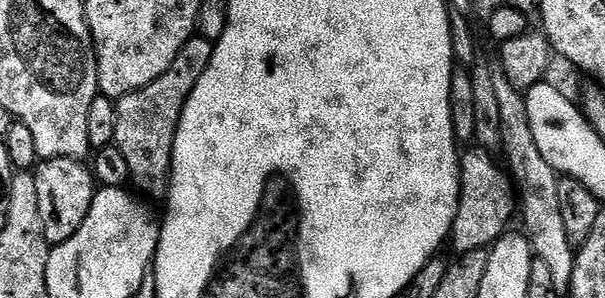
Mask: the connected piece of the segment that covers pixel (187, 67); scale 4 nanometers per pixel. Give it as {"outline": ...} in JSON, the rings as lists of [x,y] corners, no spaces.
{"outline":[[[193,36],[183,45],[183,51],[173,60],[171,67],[157,76],[157,80],[145,84],[145,88],[131,90],[116,101],[117,132],[113,145],[124,156],[130,185],[135,185],[134,189],[140,195],[166,199],[171,189],[171,153],[175,147],[175,133],[185,104],[213,55],[215,47],[209,39]]]}

